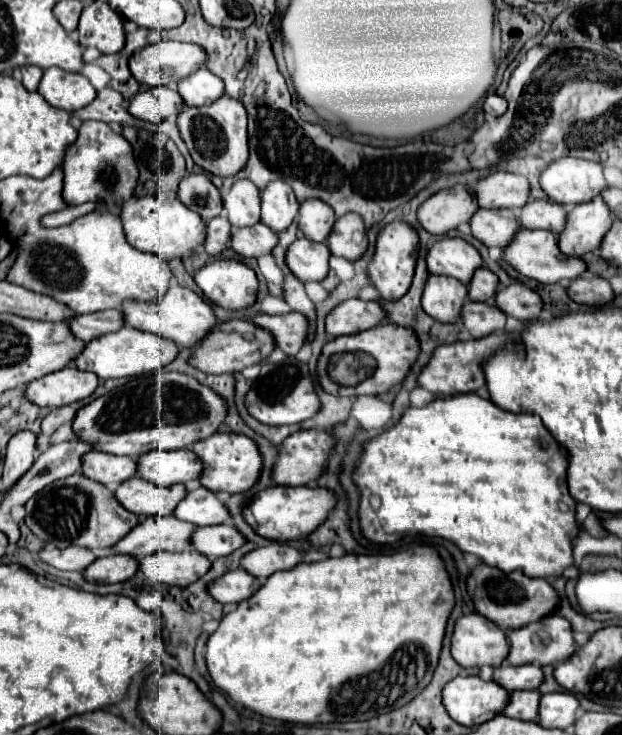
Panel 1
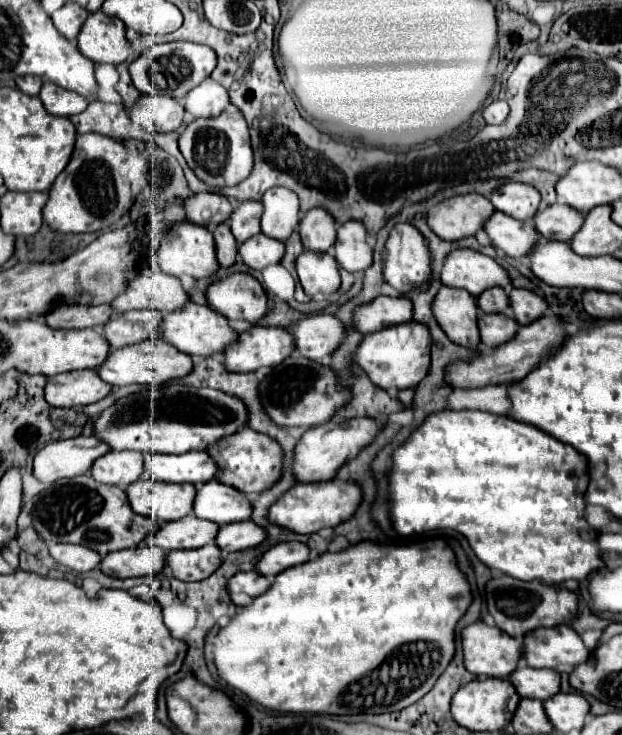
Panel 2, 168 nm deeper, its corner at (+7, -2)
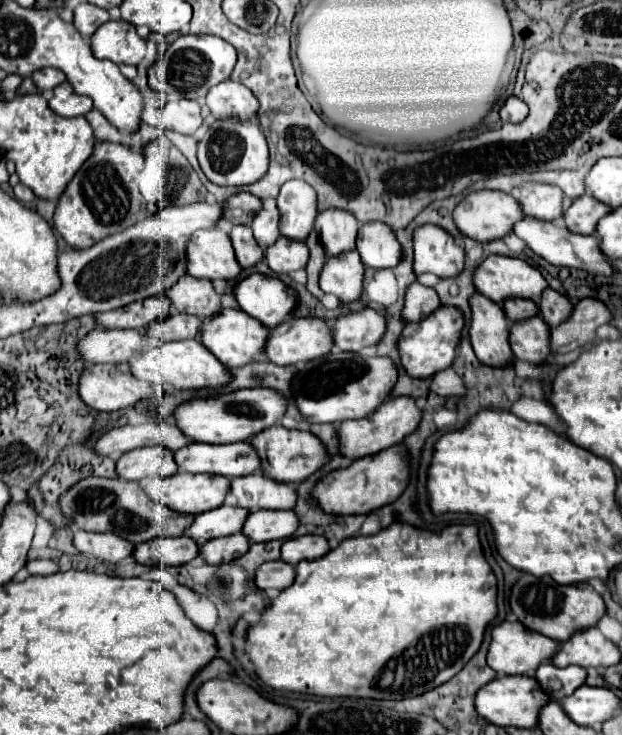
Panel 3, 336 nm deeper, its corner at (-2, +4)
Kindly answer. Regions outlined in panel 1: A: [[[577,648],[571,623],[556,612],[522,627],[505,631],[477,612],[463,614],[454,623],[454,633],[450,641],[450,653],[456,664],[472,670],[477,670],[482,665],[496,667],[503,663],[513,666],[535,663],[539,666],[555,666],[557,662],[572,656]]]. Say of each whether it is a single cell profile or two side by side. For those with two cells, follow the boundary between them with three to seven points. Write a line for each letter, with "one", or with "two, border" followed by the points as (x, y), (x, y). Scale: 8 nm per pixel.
A: two, border (504, 631), (508, 642), (508, 650), (504, 658), (505, 662)

